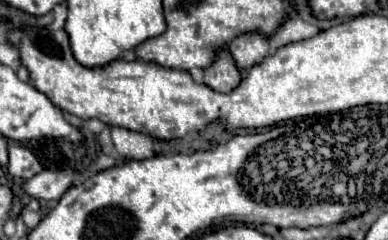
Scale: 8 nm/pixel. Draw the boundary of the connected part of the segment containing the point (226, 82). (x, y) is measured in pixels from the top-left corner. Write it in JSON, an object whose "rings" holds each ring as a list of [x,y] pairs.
{"rings":[[[228,47],[218,49],[214,63],[204,69],[204,83],[220,93],[228,93],[234,87],[238,87],[240,79],[242,79],[242,73],[238,71]]]}

